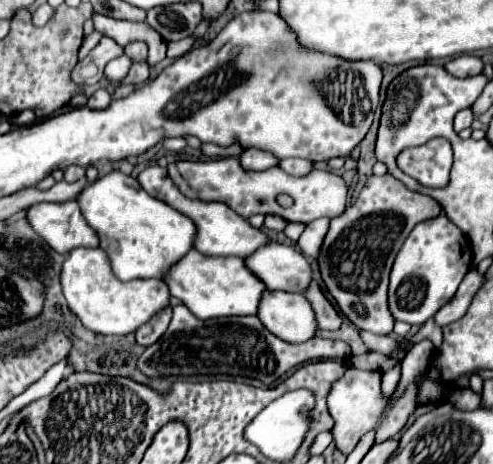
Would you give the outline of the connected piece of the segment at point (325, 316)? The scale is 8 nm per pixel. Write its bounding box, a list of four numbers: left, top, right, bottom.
[307,282,341,330]

